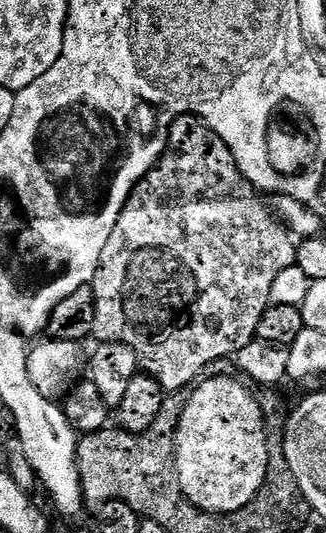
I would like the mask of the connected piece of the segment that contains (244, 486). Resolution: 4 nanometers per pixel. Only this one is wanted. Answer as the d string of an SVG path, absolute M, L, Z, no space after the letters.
M220 375L201 380L188 395L178 419L174 460L178 487L190 504L204 512L230 515L252 501L267 477L266 423L257 396L238 380Z

